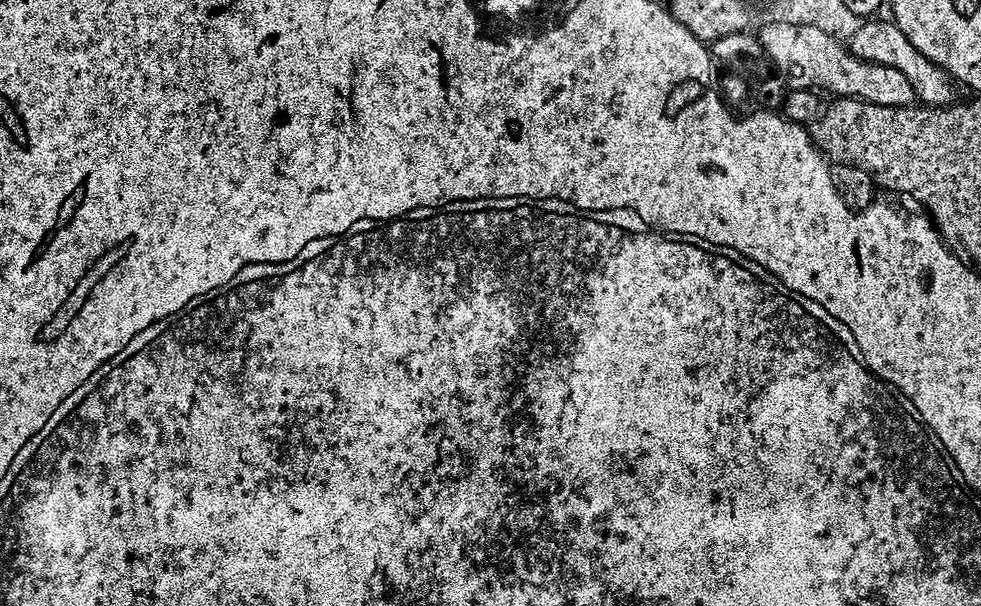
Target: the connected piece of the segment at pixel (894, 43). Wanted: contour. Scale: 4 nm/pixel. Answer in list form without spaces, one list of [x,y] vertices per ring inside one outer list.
[[[872,18],[859,25],[861,28],[853,34],[852,44],[850,43],[852,55],[871,64],[881,64],[890,66],[894,70],[902,70],[902,74],[906,74],[917,97],[926,102],[929,108],[946,108],[957,103],[961,99],[962,88],[952,79],[952,75],[946,69],[930,62],[926,54],[919,52],[910,42],[910,38],[906,38],[906,34],[902,34],[902,30],[891,19],[880,19]]]

